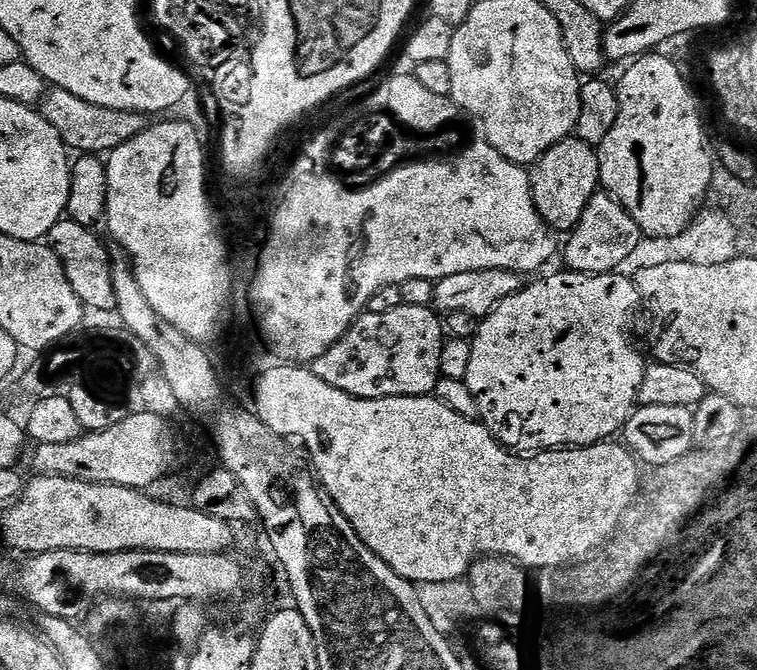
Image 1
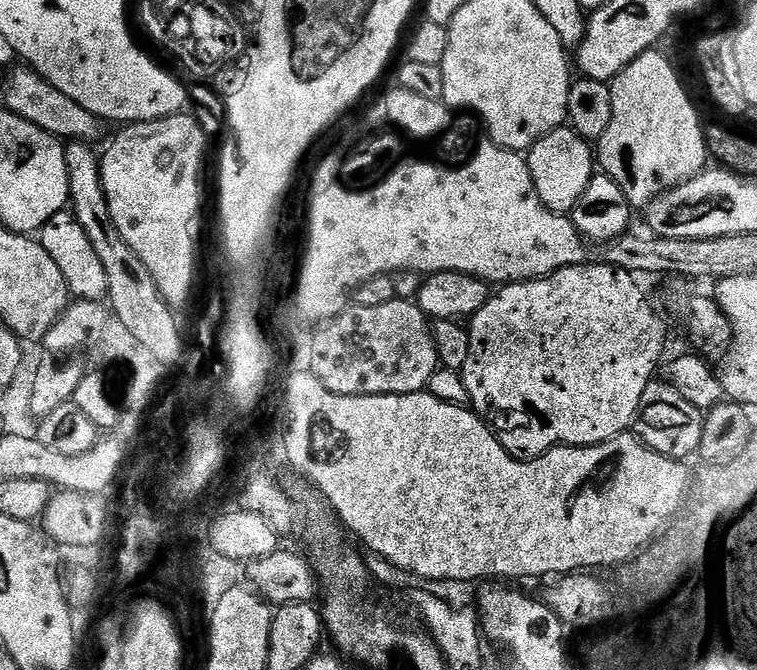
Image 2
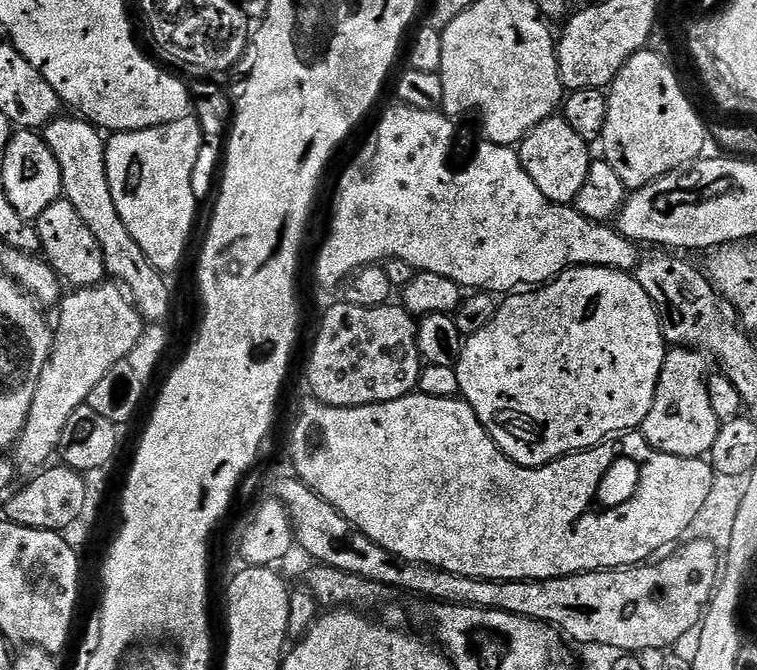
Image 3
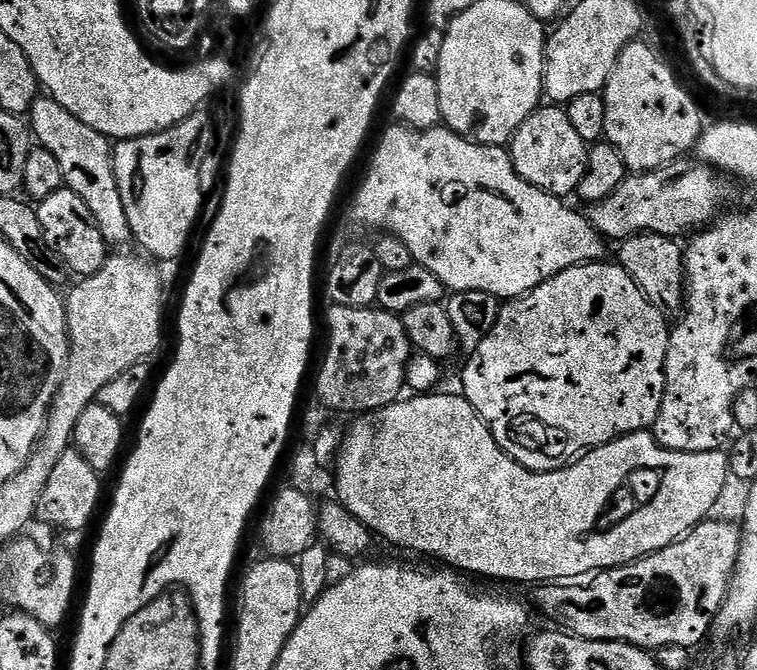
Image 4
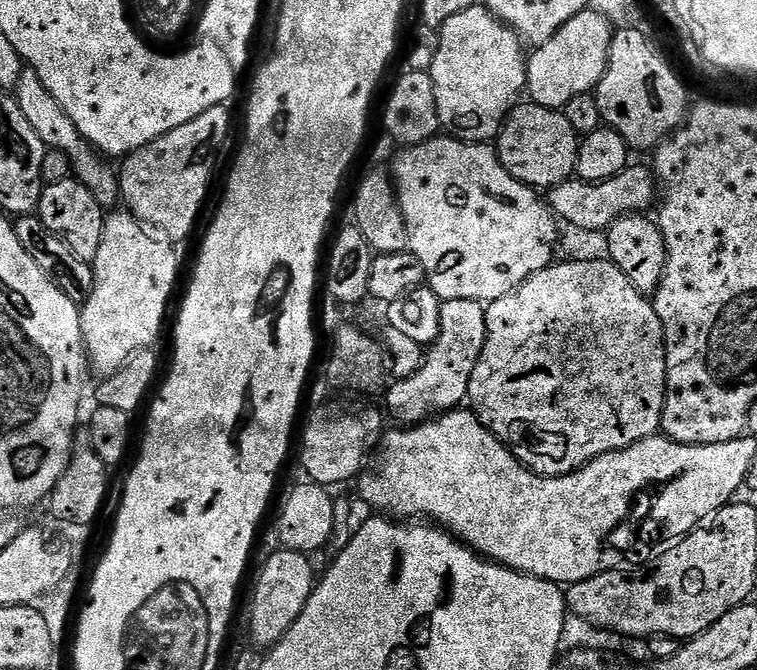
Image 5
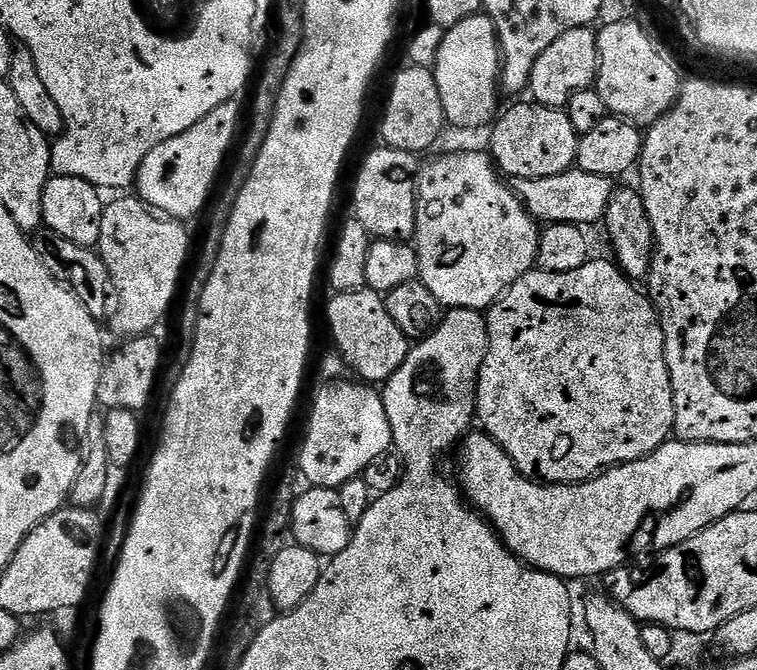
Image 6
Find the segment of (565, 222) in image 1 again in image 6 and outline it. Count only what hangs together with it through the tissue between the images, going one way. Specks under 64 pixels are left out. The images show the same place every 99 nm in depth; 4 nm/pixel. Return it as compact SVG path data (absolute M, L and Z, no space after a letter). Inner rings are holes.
M535 102L527 103L505 107L491 125L492 163L505 177L512 176L513 181L554 178L554 174L562 174L575 165L581 135L574 130L567 111Z

